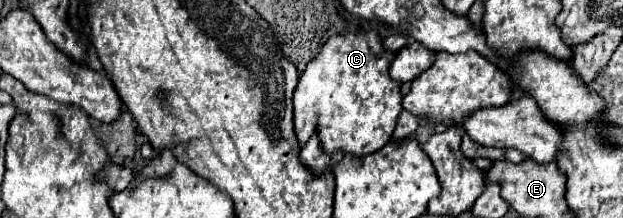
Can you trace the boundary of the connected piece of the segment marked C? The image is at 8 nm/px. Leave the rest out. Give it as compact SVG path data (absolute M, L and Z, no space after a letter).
M372 29L367 33L362 31L357 34L349 33L331 37L315 59L307 64L305 73L301 75L299 85L295 89L293 109L295 109L295 133L299 139L299 145L305 147L311 135L317 134L323 151L329 155L341 151L353 157L363 157L385 147L393 135L397 115L401 113L401 93L399 93L401 85L393 81L387 71L389 63L393 61L393 55L395 53L383 49L381 39Z

